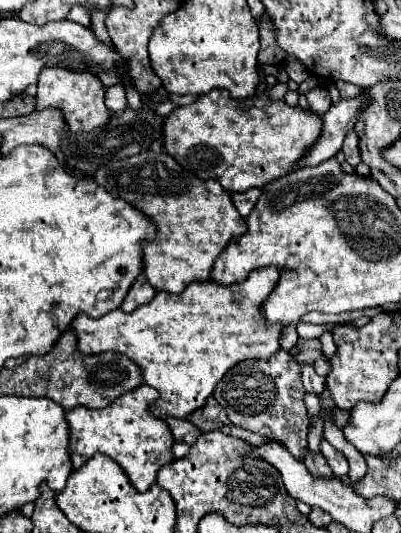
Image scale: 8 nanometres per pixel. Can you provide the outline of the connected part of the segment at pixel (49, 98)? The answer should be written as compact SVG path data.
M43 68L37 82L37 110L43 108L61 108L69 130L91 132L97 126L109 122L109 108L105 106L105 88L101 80L91 72L71 72L65 68Z

